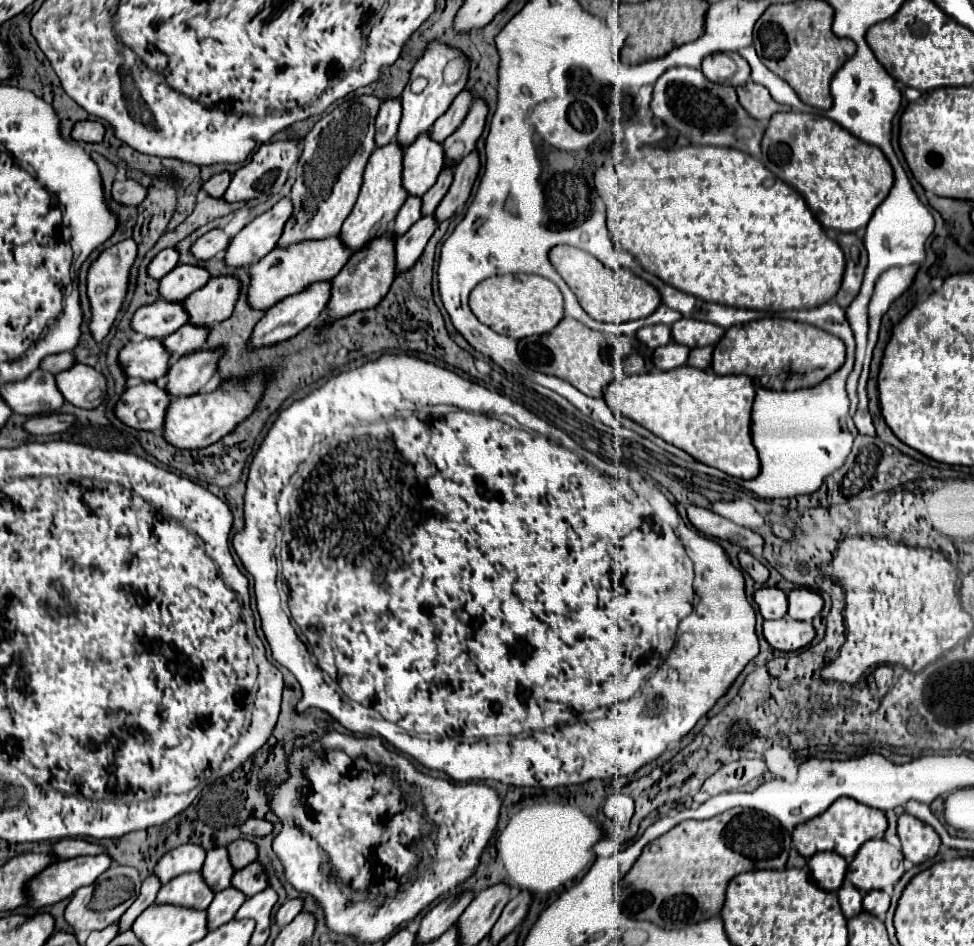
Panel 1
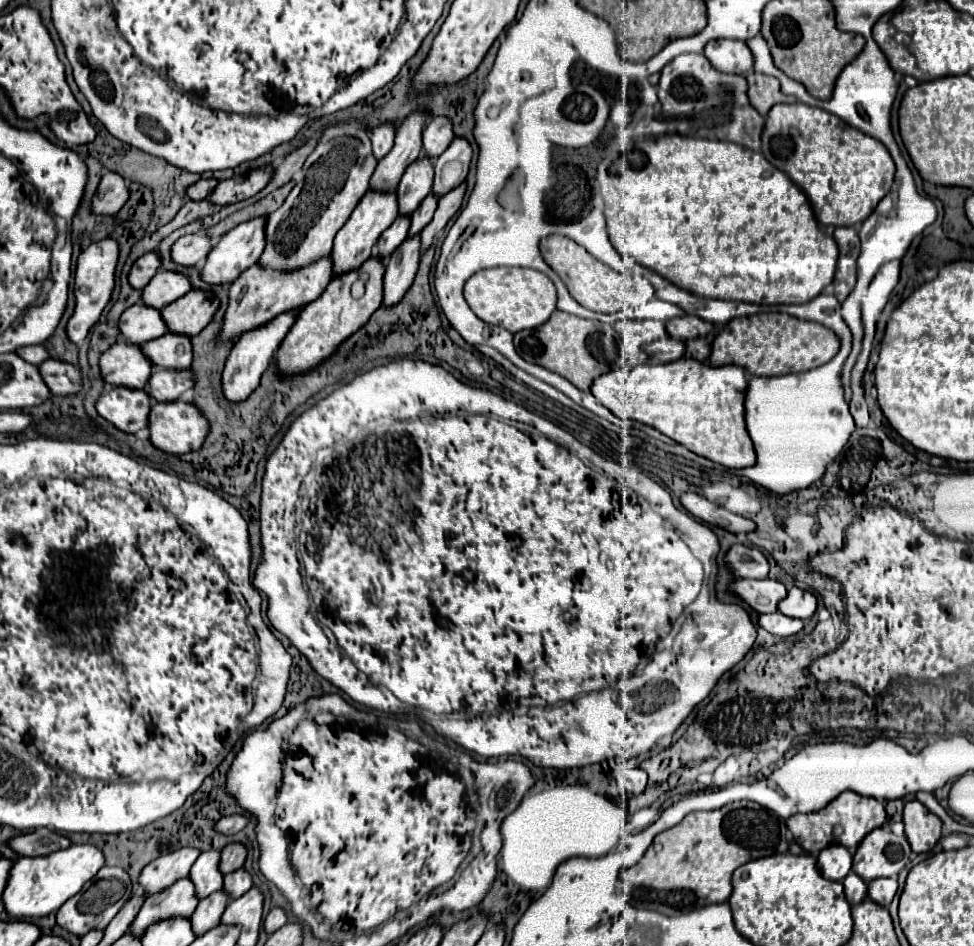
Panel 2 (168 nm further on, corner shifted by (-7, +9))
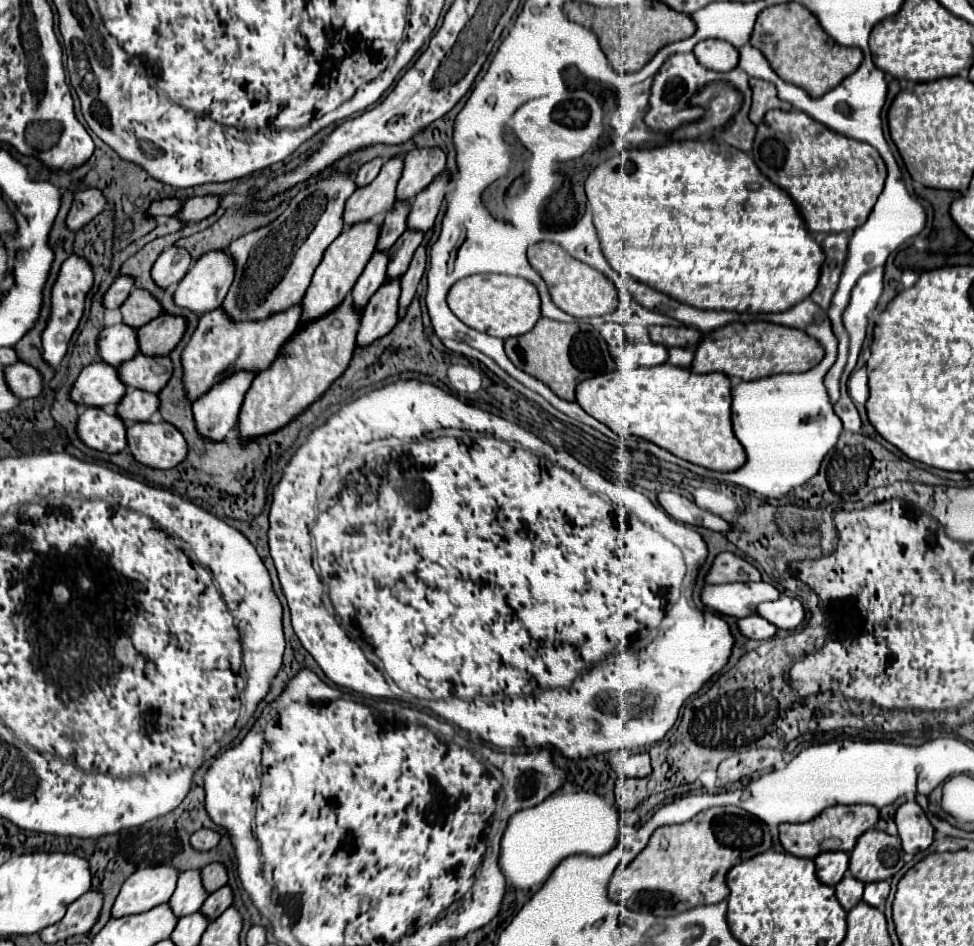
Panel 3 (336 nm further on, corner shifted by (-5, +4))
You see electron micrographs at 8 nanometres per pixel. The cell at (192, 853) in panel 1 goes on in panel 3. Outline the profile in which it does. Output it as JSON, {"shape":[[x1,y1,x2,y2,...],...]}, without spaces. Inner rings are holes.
{"shape":[[172,866,136,870,120,888,112,906,112,918,142,914,168,902,176,888,176,880,178,872]]}

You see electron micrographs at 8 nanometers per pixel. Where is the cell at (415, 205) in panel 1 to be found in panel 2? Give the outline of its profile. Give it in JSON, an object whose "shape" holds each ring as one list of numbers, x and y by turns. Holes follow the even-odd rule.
{"shape":[[398,215,398,219,382,233,378,245,380,257,388,257,408,237,408,223,410,223,410,215]]}

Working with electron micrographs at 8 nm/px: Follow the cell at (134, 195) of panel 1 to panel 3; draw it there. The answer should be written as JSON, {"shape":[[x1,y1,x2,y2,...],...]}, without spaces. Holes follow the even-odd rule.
{"shape":[[84,190,74,196,72,208,66,216,66,226,70,230,78,230,88,224,96,214,100,214,106,206,106,198,100,190]]}

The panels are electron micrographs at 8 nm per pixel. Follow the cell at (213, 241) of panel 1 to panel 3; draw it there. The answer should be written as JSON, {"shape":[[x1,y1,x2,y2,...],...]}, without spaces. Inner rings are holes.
{"shape":[[170,246,166,248,158,260,154,262,154,268,152,268,152,280,160,286,160,288,170,288,170,286,176,286,186,270,190,268,192,264,192,258,190,254,184,250,184,248,176,248,176,246]]}

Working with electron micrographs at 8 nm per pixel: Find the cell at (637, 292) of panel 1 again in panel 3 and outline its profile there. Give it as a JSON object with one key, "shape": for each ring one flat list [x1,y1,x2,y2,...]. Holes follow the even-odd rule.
{"shape":[[538,242,528,248,528,262,530,266,546,280,550,288,550,296,554,298,554,304,568,312,574,318,590,318,590,316,602,316,612,310,616,310,618,292,612,280,608,280,604,274,594,270,592,266,572,258,566,254,558,244,554,242]]}

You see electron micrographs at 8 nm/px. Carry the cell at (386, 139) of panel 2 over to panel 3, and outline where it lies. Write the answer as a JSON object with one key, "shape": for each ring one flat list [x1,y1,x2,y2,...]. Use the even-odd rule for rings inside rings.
{"shape":[[374,158,374,160,370,160,368,164,364,164,364,166,358,170,358,174,356,174,356,180,354,180,354,182,356,182,356,188,368,186,368,184,378,176,382,164,384,164,382,158]]}

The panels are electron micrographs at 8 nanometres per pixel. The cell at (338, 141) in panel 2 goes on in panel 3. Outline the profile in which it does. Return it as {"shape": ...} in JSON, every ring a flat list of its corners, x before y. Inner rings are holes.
{"shape":[[332,174,330,178,318,180,296,194,272,224,250,232,228,246,226,252,234,260,236,276,222,308,230,320,266,320,270,314,278,314,300,304,324,250,344,230,342,210,354,190,356,184,346,174]]}

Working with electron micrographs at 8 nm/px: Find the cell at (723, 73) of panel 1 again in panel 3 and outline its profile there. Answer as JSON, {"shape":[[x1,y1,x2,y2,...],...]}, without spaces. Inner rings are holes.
{"shape":[[704,40,694,46,694,56,710,70,728,72,738,66,738,50,722,40]]}

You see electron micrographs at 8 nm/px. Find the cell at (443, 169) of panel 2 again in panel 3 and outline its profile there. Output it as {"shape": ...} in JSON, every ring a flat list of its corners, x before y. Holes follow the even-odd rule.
{"shape":[[442,172,442,176,438,180,434,180,434,184,430,184,430,188,420,192,412,200,412,210,406,220,408,230,418,230,418,232,426,234,434,226,436,214,440,210,440,204,442,204,442,198,444,198,444,192,448,186,450,186,448,174]]}

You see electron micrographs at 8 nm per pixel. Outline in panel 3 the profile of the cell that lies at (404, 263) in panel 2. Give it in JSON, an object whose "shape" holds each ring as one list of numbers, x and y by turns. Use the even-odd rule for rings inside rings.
{"shape":[[400,280,384,282,382,288,370,298,368,306,362,312,362,322,356,332,356,346,364,348,374,340,386,336,398,322,398,298,400,298]]}

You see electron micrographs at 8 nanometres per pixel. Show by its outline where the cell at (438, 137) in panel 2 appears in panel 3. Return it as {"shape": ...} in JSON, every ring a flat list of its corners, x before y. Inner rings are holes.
{"shape":[[416,148,404,156,402,176,396,186,396,200,410,202,418,192,434,182,446,166,446,154,440,148]]}

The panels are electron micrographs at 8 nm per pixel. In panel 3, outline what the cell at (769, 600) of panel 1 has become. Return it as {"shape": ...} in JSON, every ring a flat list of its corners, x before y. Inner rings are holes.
{"shape":[[735,582,704,586,700,600,704,606,734,618,744,618,756,612,756,606,766,600,776,600,780,592,766,582]]}

